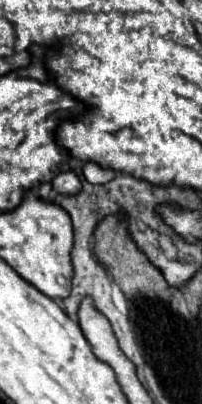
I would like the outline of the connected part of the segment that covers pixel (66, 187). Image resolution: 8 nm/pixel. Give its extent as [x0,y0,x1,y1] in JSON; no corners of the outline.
[51,171,81,195]

